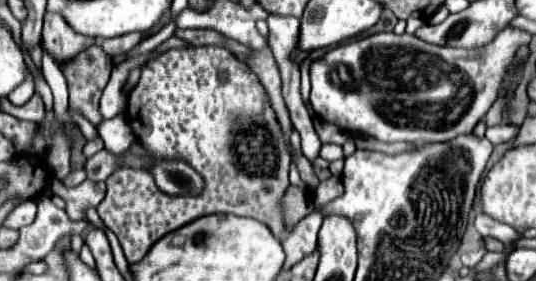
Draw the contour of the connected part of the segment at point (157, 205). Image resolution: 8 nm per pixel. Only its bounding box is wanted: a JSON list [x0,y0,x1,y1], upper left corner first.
[98,47,290,265]

